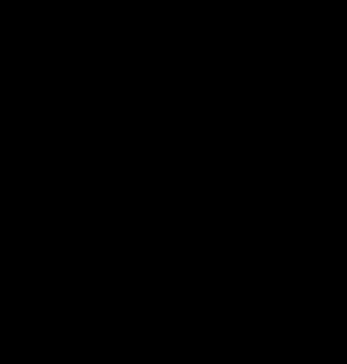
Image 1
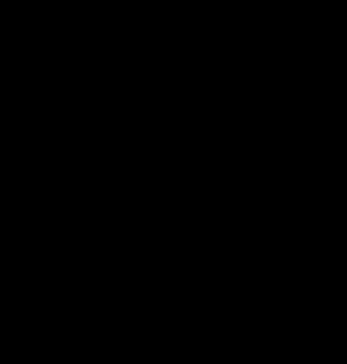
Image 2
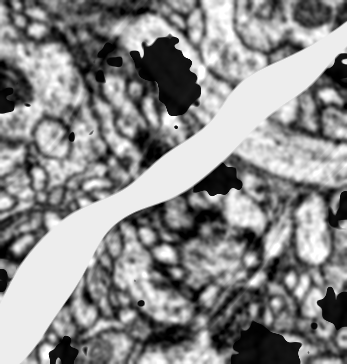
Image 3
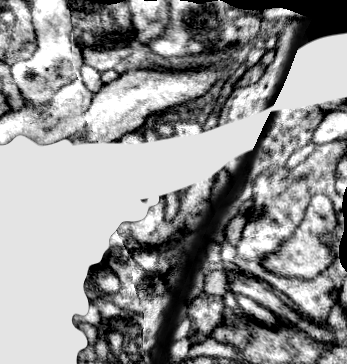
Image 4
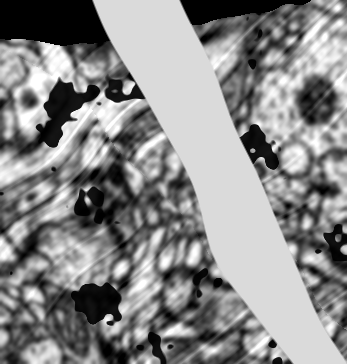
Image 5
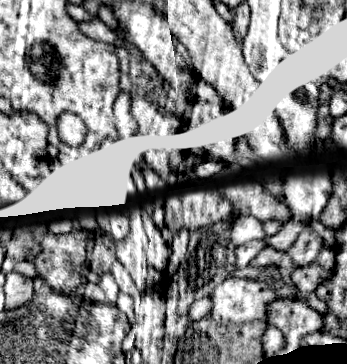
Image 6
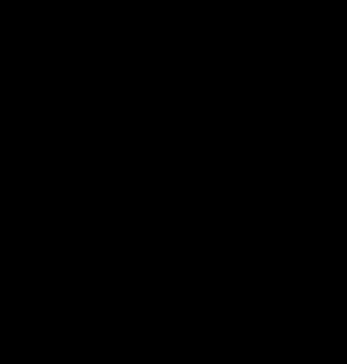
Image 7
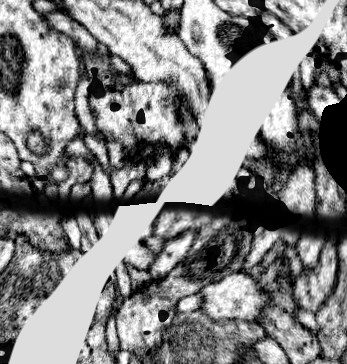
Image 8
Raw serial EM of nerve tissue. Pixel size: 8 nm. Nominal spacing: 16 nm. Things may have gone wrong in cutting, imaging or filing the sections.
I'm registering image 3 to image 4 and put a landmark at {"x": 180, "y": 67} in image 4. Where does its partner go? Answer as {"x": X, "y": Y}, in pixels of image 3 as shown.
{"x": 116, "y": 1}

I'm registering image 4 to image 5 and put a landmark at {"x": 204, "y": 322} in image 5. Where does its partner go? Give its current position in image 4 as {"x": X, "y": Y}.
{"x": 232, "y": 343}

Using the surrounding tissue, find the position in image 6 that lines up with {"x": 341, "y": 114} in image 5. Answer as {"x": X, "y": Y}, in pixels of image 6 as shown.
{"x": 19, "y": 74}

